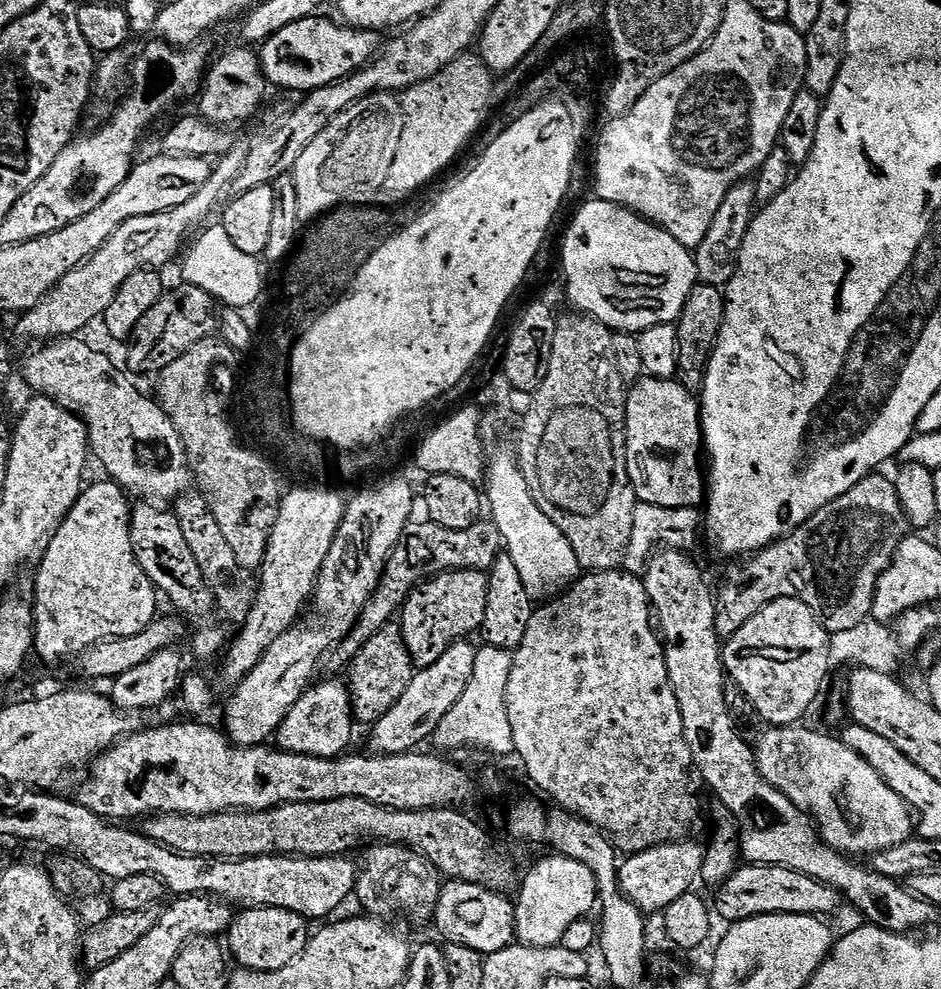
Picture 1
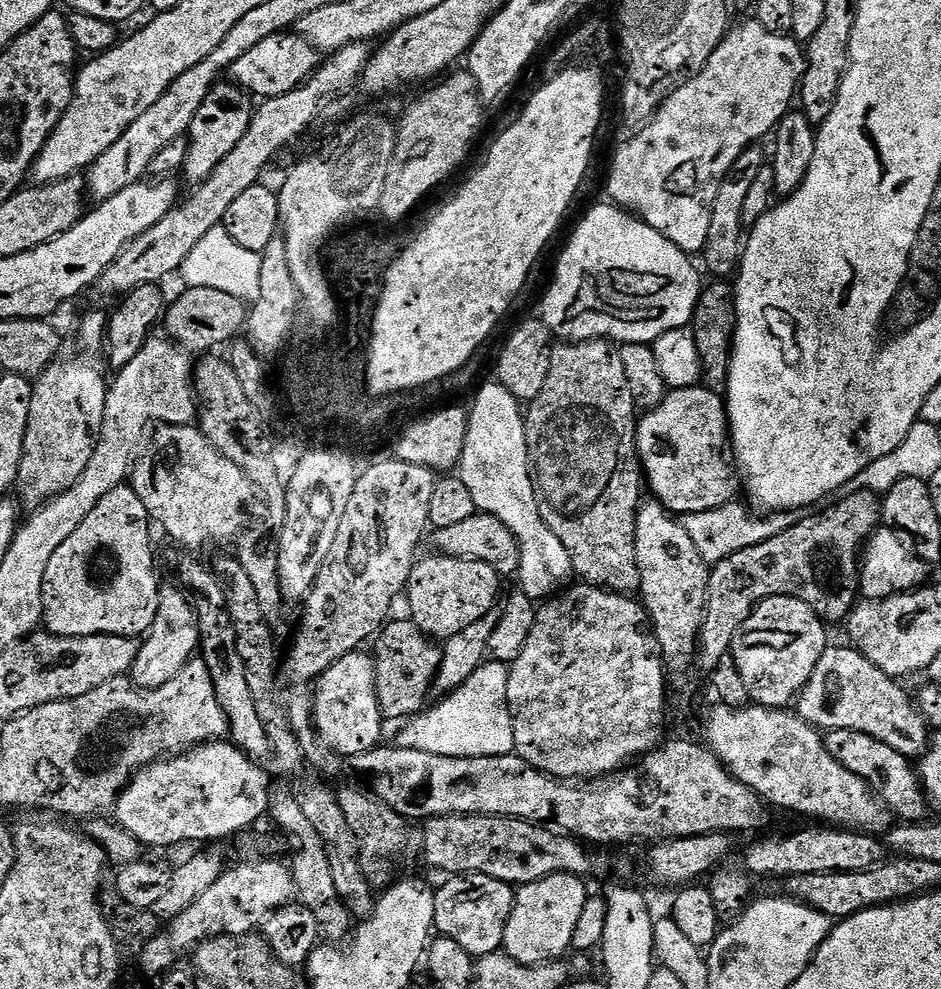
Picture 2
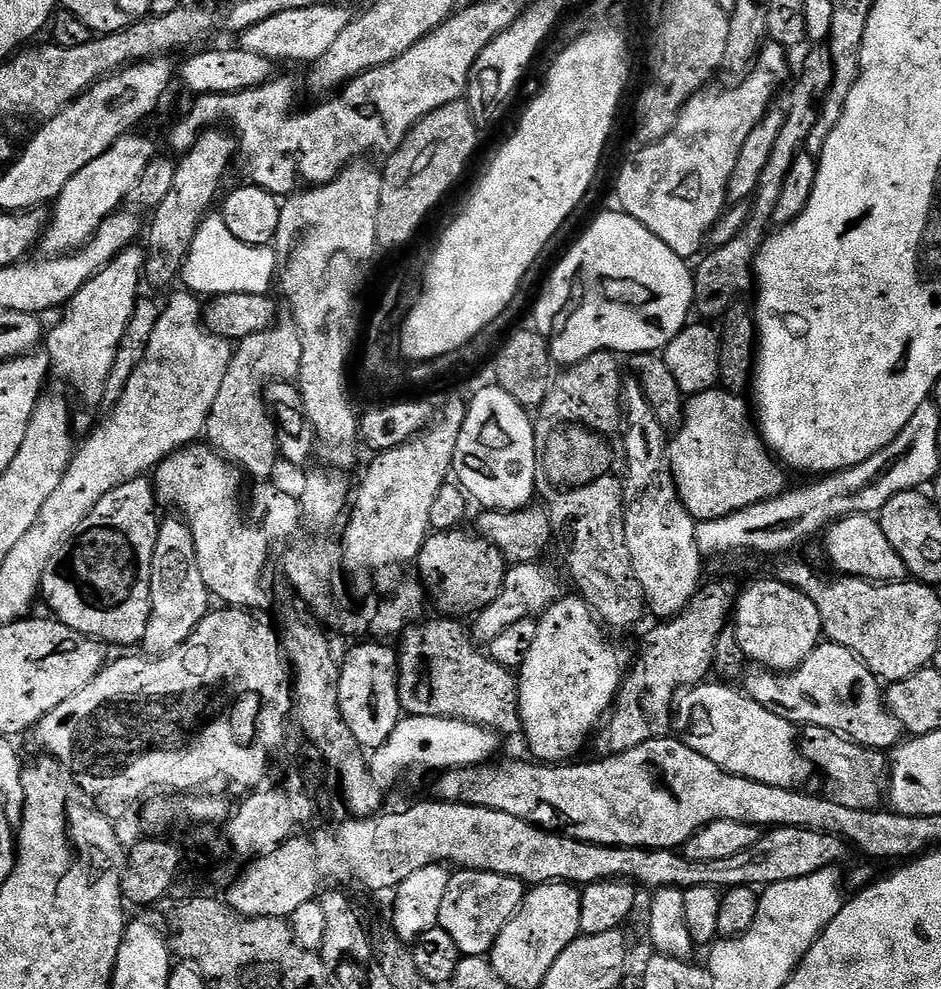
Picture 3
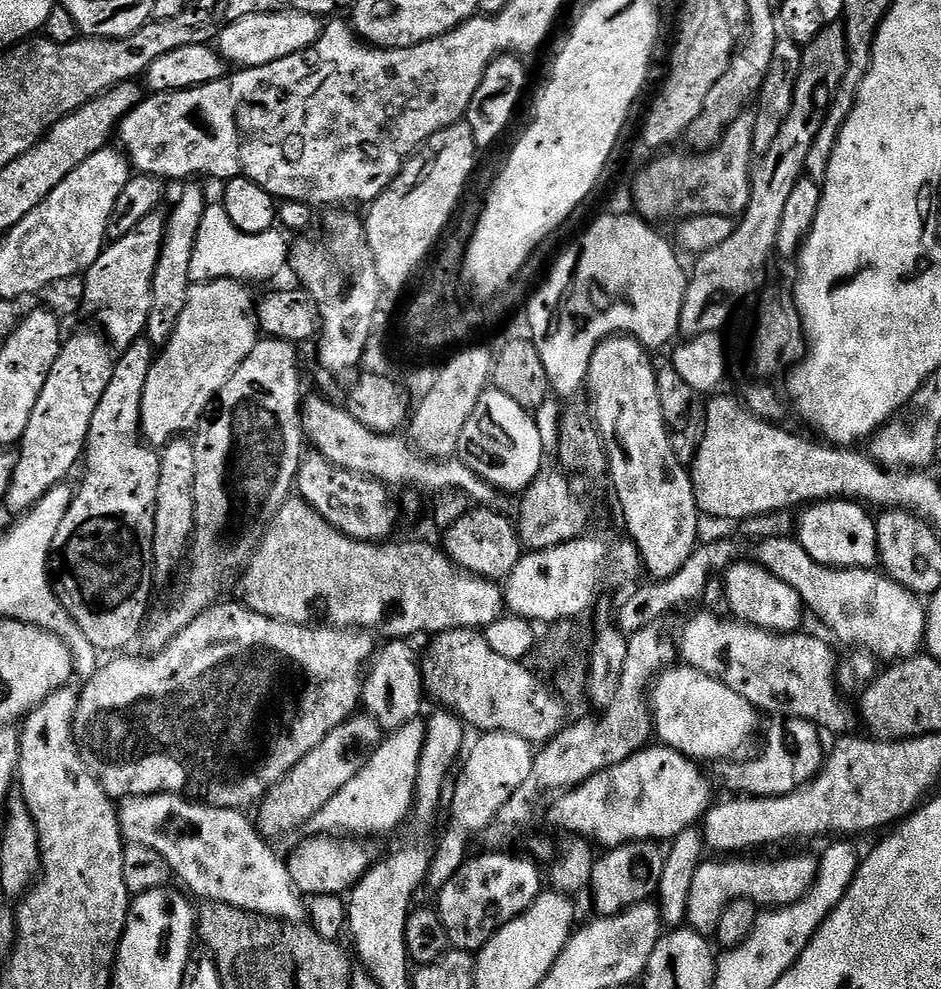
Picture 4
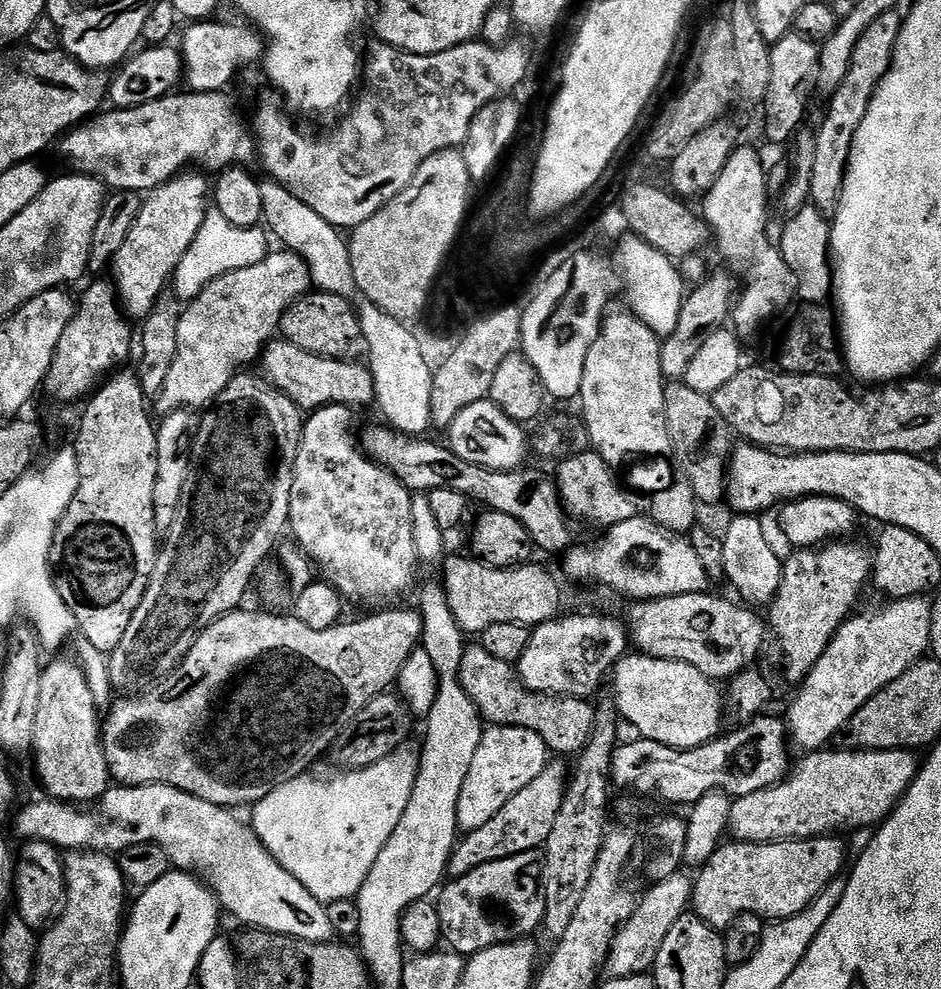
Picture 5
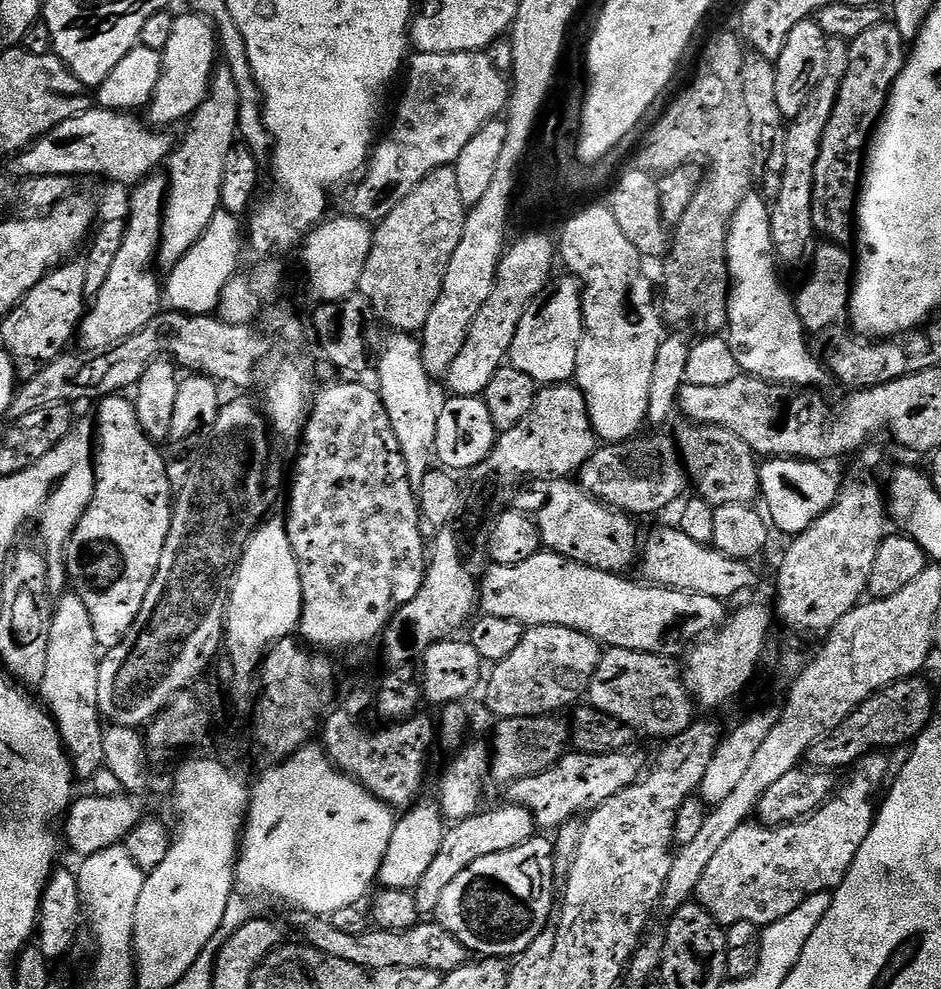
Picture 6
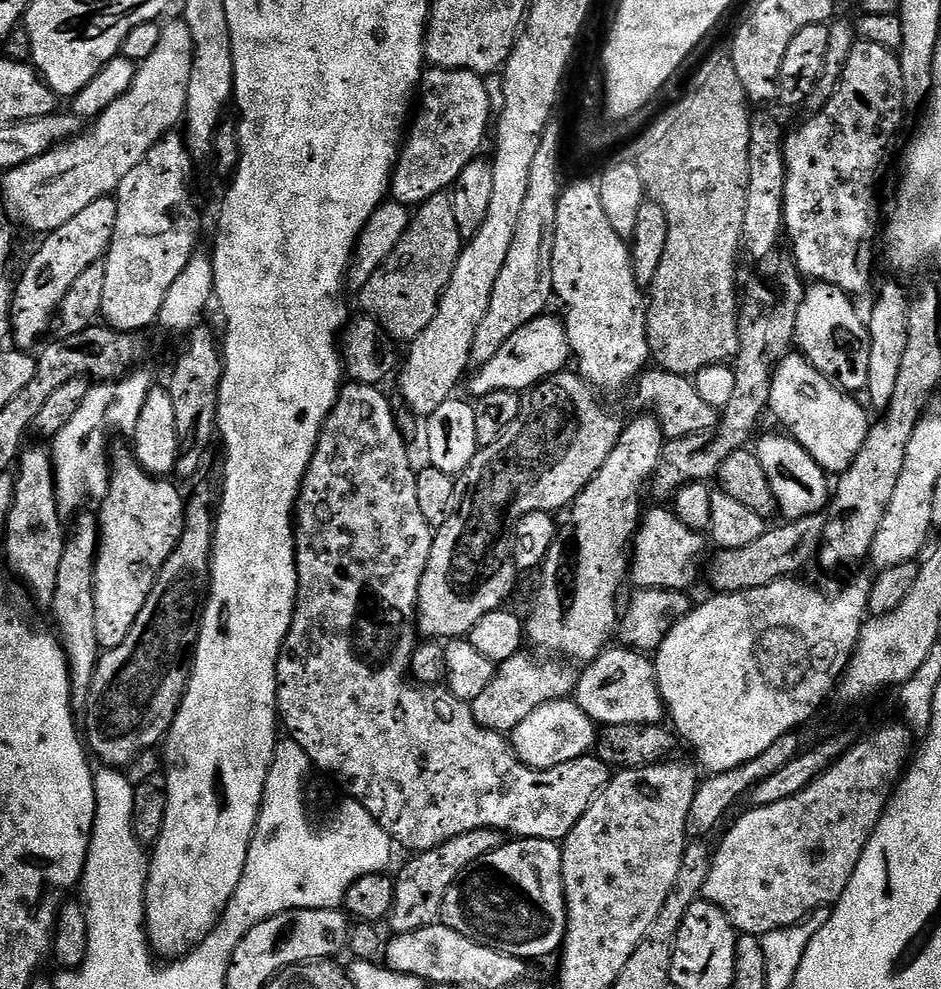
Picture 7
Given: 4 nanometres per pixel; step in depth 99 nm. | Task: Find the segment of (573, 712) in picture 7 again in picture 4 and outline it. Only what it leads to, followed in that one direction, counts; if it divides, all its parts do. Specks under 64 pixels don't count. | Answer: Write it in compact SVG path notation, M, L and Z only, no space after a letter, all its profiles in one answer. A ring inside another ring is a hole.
M486 732L475 738L476 745L472 749L469 747L463 757L464 769L456 780L456 789L452 788L450 792L452 820L457 825L449 826L444 841L431 853L426 884L433 890L443 888L446 882L450 882L450 878L454 878L454 874L458 874L458 870L464 864L466 853L460 845L460 828L464 832L484 832L488 827L493 827L496 815L502 810L502 806L510 802L514 793L523 789L524 783L532 773L534 748L522 738L505 732Z

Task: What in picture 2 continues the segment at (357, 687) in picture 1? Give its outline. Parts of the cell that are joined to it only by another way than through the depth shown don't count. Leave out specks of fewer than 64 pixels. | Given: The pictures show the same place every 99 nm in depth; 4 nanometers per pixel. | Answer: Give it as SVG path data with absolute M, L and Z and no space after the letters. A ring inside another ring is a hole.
M411 618L396 619L389 619L374 640L376 693L380 699L380 713L388 722L407 721L425 711L429 703L428 691L433 691L442 655L441 645L422 630L418 630Z

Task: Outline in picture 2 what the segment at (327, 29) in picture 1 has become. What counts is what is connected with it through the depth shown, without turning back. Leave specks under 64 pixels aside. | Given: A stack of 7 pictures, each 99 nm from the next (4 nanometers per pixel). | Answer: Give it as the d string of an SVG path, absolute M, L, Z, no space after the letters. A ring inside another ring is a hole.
M289 30L275 32L270 38L262 38L258 46L246 50L246 54L242 54L242 58L232 64L230 76L253 97L267 98L294 90L303 80L307 80L321 63L321 53L313 48L312 43L295 31Z

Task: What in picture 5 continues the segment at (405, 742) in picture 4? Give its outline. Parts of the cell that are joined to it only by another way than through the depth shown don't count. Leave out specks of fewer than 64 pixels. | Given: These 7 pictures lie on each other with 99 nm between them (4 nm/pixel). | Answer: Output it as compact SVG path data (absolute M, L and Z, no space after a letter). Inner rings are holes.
M410 746L397 748L392 755L382 758L369 768L354 768L340 770L337 776L328 772L309 770L304 775L286 782L275 788L266 798L262 798L251 809L250 826L256 831L256 836L266 846L266 850L278 863L314 898L324 901L325 905L335 900L351 900L359 894L360 887L366 882L371 867L382 853L387 840L398 826L399 819L406 811L414 790L416 775L419 772L421 753Z

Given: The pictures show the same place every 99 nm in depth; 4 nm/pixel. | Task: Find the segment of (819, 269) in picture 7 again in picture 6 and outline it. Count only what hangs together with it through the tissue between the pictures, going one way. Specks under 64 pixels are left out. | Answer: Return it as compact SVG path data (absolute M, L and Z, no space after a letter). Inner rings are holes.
M882 22L878 26L870 26L866 34L858 34L848 44L850 54L850 70L846 70L846 78L842 78L842 90L838 90L838 102L834 106L834 114L830 114L830 126L826 126L826 134L822 134L822 146L818 150L817 166L814 170L813 184L813 226L825 241L844 246L854 236L854 213L858 207L858 197L862 187L862 177L866 171L866 153L870 141L876 131L880 117L888 107L888 95L892 92L892 83L900 77L906 59L906 41L898 34L895 23Z

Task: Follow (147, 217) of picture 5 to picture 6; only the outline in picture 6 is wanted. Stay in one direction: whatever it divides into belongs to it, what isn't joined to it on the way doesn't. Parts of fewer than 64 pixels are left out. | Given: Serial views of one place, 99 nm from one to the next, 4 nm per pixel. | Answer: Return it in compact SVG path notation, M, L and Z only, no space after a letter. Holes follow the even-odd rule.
M225 66L217 67L212 74L212 85L208 88L208 98L198 106L196 113L187 121L188 133L175 145L174 151L166 164L168 178L168 198L164 201L164 225L160 231L160 246L158 249L158 264L161 269L171 270L184 255L206 234L206 226L214 218L214 214L221 211L222 173L226 154L237 143L239 126L239 96L234 84L234 77Z

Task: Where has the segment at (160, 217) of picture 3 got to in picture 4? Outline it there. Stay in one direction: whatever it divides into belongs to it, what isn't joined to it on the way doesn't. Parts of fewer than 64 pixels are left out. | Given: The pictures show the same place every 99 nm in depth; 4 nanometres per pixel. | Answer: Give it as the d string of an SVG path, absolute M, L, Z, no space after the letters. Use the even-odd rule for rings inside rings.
M177 183L175 185L176 193L173 196L171 193L170 196L170 200L173 200L172 213L167 213L166 216L164 241L160 244L158 266L154 270L154 278L152 279L152 309L148 315L148 327L146 329L146 340L156 344L155 346L163 346L170 338L190 287L190 262L206 207L204 192L196 184L199 183Z

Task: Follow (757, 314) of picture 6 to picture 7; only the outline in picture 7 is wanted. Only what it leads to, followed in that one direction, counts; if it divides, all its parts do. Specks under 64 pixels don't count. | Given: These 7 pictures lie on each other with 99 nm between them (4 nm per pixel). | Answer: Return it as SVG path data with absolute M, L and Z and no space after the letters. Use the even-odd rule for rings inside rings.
M799 354L784 357L771 375L768 402L771 414L773 412L784 423L783 431L803 446L825 474L839 474L848 469L858 450L862 450L862 442L866 442L870 427L869 409L856 400L859 399L855 395L830 383L822 373L814 370L805 356Z

